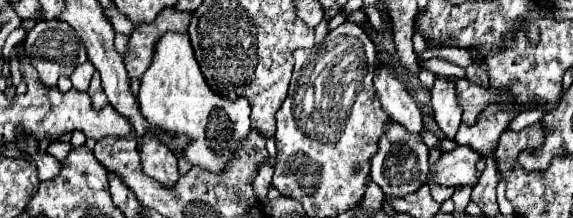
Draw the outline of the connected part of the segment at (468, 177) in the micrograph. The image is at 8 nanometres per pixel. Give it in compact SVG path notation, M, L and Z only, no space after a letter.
M458 146L452 152L444 152L438 164L432 168L436 174L436 182L444 186L456 186L456 184L476 184L480 180L476 172L476 164L482 160L482 156L472 146Z

